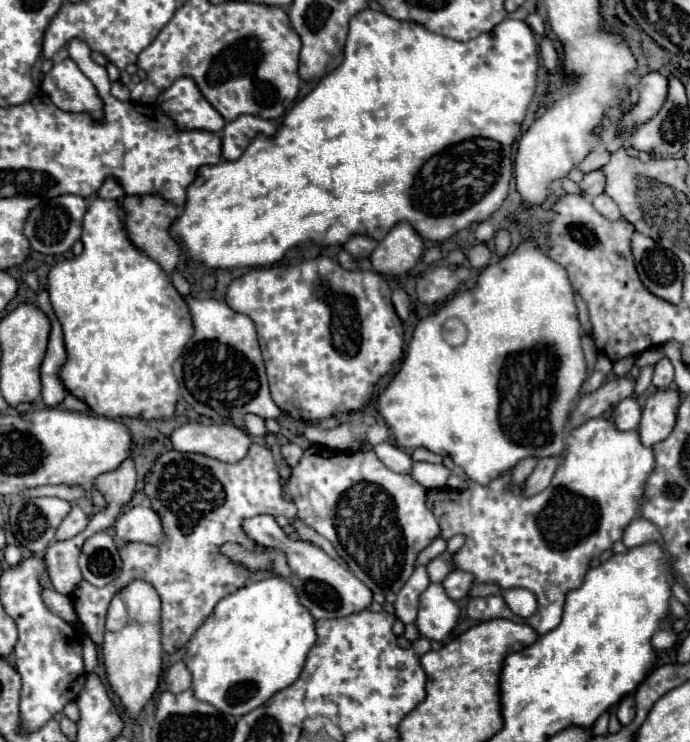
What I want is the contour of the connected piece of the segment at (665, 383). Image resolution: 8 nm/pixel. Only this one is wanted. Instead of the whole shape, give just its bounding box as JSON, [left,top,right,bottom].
[653,359,673,389]

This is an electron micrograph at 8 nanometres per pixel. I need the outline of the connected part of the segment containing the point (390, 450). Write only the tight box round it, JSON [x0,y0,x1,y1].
[381,441,413,475]

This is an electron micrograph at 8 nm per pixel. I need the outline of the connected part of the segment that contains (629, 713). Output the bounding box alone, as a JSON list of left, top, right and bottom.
[617,695,635,725]

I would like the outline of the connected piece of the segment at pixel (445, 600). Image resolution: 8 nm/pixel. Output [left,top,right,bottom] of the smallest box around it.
[417,583,459,641]

